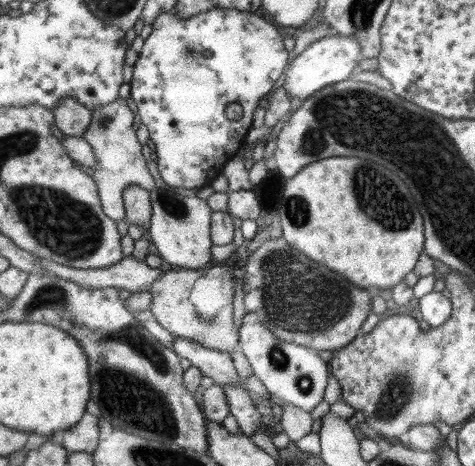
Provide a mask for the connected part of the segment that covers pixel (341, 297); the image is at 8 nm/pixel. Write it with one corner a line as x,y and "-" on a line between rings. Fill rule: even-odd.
284,238
270,239
251,252
241,278
244,279
244,315
256,313
256,319
276,340
302,345
312,351
343,349
360,335
364,320
372,312
372,295
366,289
348,285
338,273
292,249

